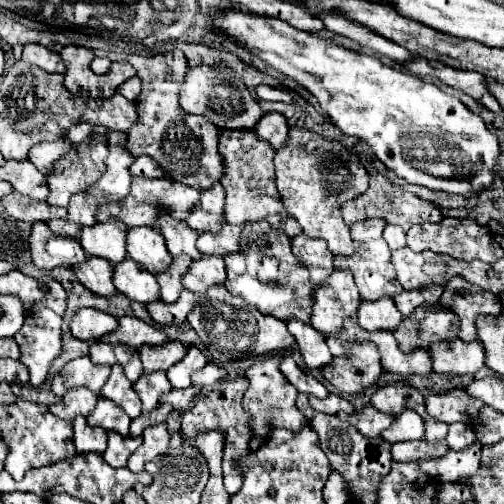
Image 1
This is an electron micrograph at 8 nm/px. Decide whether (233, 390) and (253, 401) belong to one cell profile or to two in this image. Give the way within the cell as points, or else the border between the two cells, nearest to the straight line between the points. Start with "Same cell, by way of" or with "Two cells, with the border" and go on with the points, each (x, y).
Two cells, with the border (244, 377), (248, 380), (248, 388), (245, 390), (242, 403), (243, 408), (250, 412), (251, 421), (249, 426), (254, 435)

